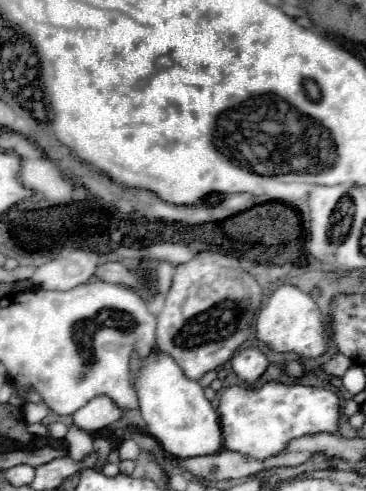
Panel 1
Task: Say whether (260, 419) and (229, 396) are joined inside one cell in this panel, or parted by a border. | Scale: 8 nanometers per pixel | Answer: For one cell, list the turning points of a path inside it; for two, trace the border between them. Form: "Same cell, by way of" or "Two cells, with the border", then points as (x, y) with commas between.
Same cell, by way of (258, 411)

